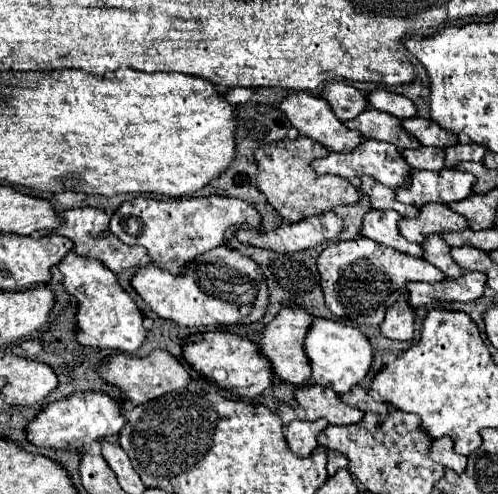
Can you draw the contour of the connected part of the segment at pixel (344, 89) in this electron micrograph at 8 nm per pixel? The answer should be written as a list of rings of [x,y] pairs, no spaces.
[[[329,83],[323,89],[323,99],[333,107],[335,115],[341,121],[355,119],[361,111],[369,107],[367,97],[349,83]]]

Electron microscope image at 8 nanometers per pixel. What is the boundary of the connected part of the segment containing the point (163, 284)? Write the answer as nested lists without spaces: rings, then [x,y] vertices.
[[[221,245],[201,255],[191,263],[191,271],[183,275],[171,275],[161,267],[143,267],[131,279],[131,285],[141,299],[163,319],[171,319],[183,327],[201,325],[253,325],[269,307],[269,291],[259,271],[259,265],[251,257]]]

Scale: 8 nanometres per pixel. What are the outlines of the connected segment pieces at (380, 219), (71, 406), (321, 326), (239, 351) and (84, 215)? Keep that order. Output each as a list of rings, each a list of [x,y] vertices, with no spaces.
[[[369,211],[363,217],[363,229],[361,233],[381,245],[395,247],[407,255],[413,255],[417,259],[423,257],[423,247],[417,243],[411,243],[399,235],[399,221],[403,217],[395,211]]]
[[[83,391],[73,393],[63,401],[49,403],[27,427],[27,439],[37,447],[53,447],[53,449],[85,449],[91,441],[109,439],[111,435],[119,435],[121,427],[125,427],[123,405],[103,391]]]
[[[317,317],[307,333],[305,351],[313,367],[313,383],[321,387],[331,387],[337,393],[347,393],[351,387],[361,383],[373,363],[373,345],[371,341],[355,327]]]
[[[209,331],[209,333],[193,333],[185,345],[183,345],[185,361],[205,375],[209,381],[217,383],[219,387],[231,391],[237,397],[243,399],[257,399],[267,389],[273,387],[273,369],[269,365],[269,359],[263,357],[259,347],[245,337],[239,337],[235,333],[227,331]]]
[[[83,207],[83,209],[69,209],[61,213],[65,217],[65,225],[61,225],[59,229],[55,229],[53,233],[69,237],[75,243],[75,253],[81,257],[93,257],[97,261],[101,261],[105,267],[109,267],[115,273],[123,273],[129,267],[139,265],[141,253],[133,253],[133,247],[123,245],[111,231],[109,231],[109,221],[111,217],[105,211],[99,209],[91,209],[91,207]]]

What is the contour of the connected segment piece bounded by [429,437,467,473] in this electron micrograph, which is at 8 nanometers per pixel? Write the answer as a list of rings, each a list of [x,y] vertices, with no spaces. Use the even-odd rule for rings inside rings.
[[[451,437],[435,439],[433,445],[431,445],[431,451],[429,451],[429,453],[431,453],[431,459],[437,461],[437,463],[441,463],[443,467],[453,469],[455,473],[463,473],[463,471],[465,471],[467,457],[455,453],[453,443],[451,443]]]

